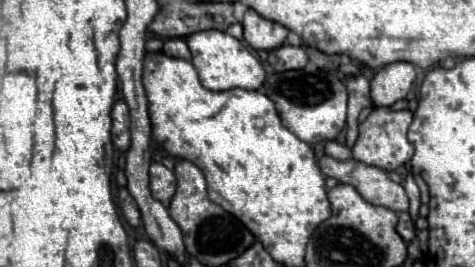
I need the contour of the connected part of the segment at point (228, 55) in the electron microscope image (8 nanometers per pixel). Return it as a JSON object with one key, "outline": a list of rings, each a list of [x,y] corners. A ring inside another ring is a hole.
{"outline":[[[207,30],[207,32],[191,34],[189,38],[185,38],[185,42],[193,54],[191,62],[199,74],[199,80],[207,90],[213,90],[213,92],[225,92],[225,90],[233,90],[233,88],[259,90],[263,86],[265,70],[263,70],[261,62],[241,44],[241,40],[237,40],[225,32]]]}

